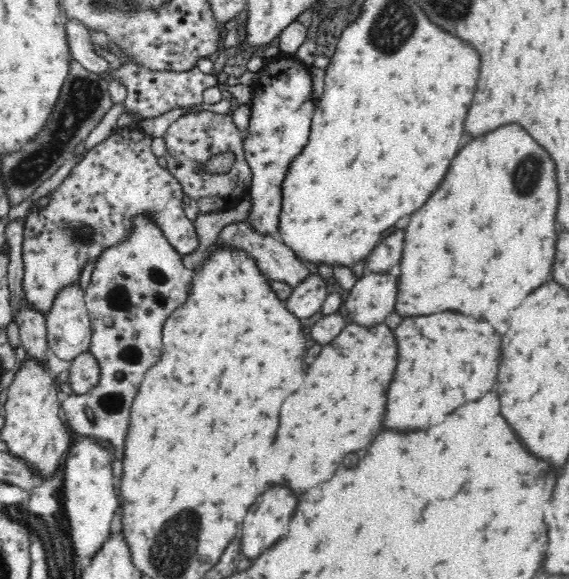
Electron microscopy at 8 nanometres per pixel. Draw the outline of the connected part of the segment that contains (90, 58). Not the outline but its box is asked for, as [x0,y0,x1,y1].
[65,19,111,73]

